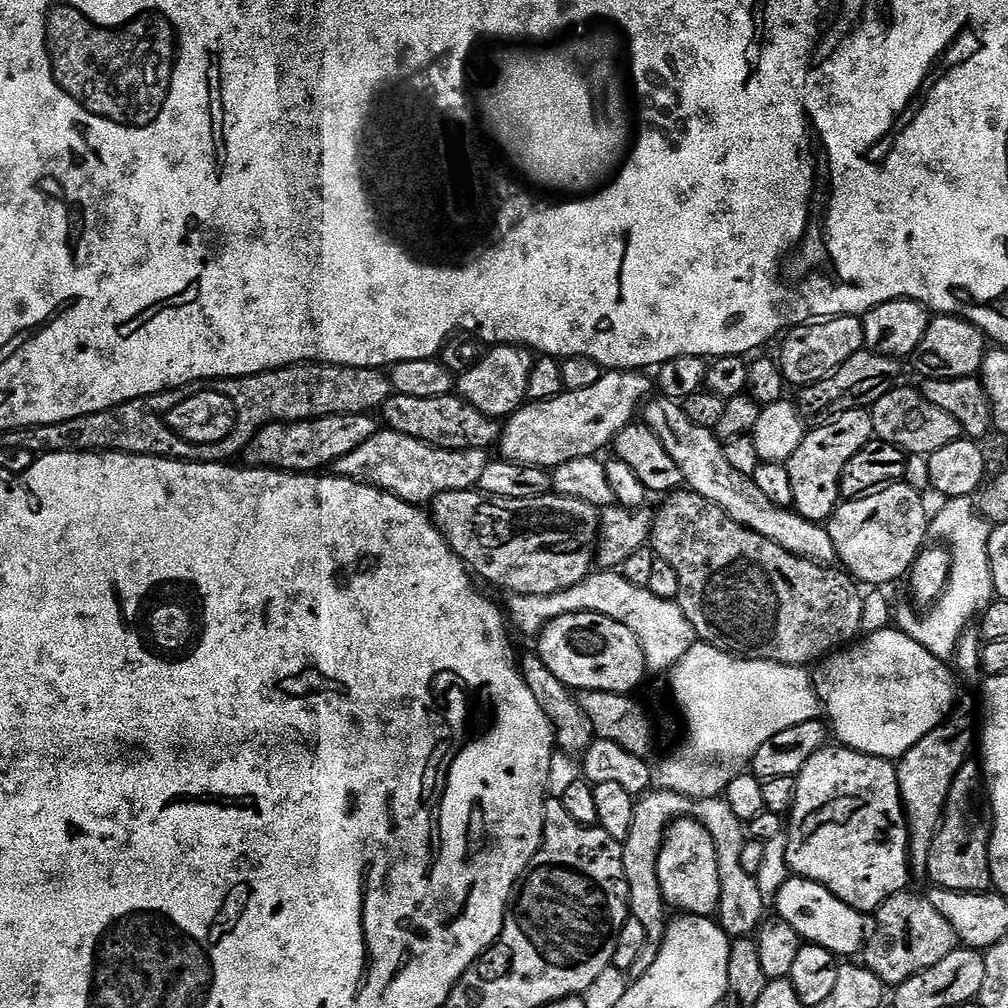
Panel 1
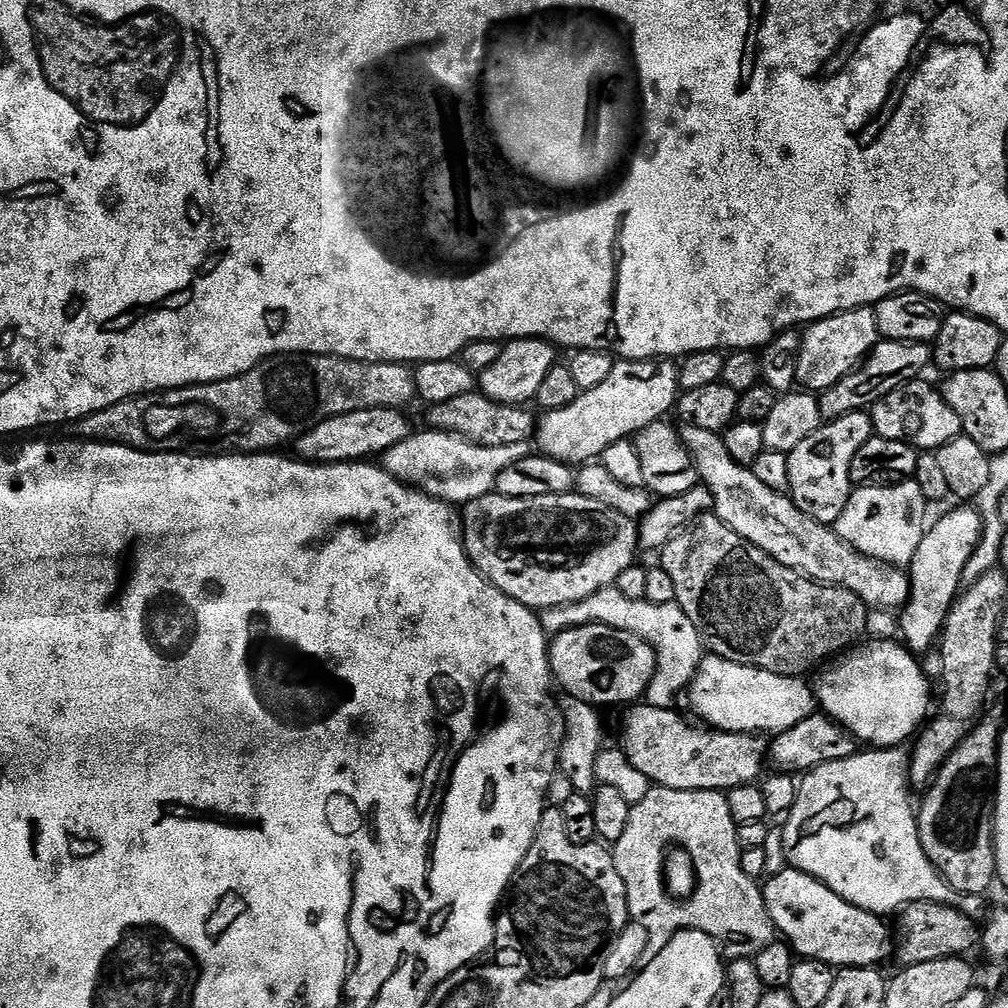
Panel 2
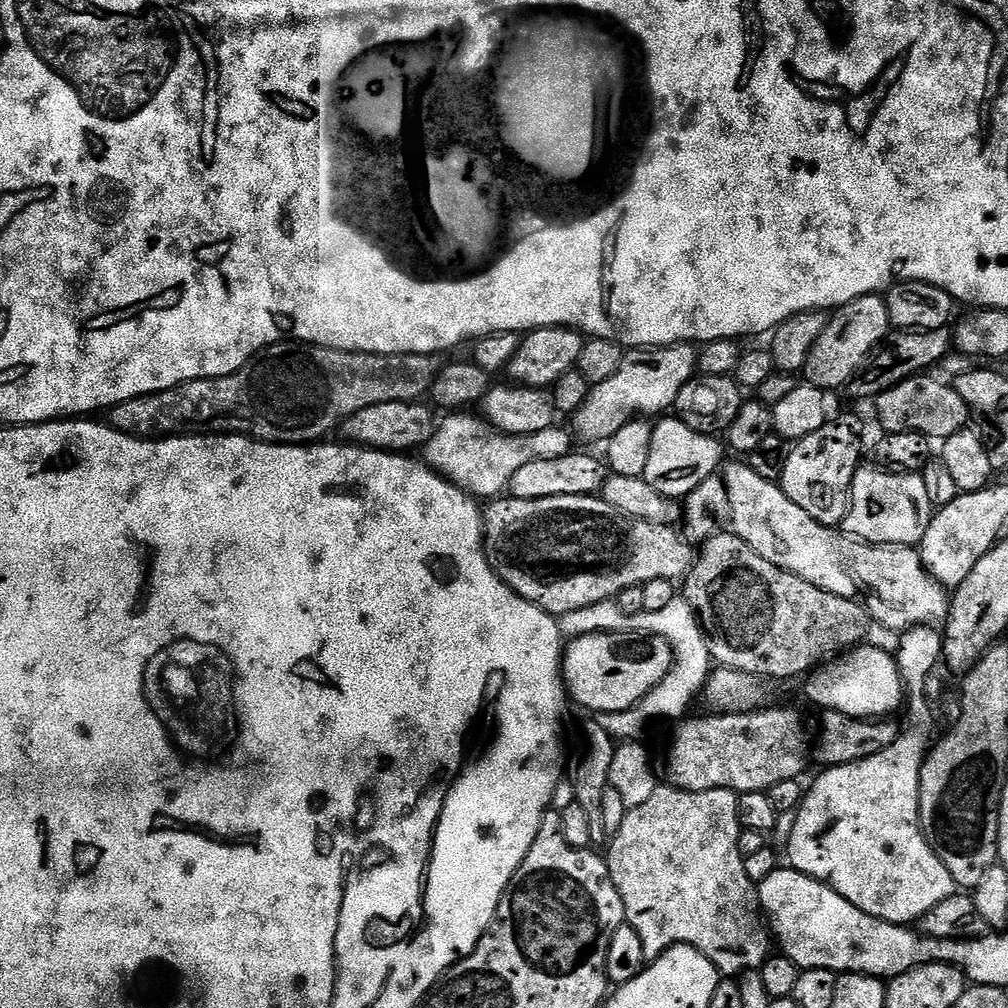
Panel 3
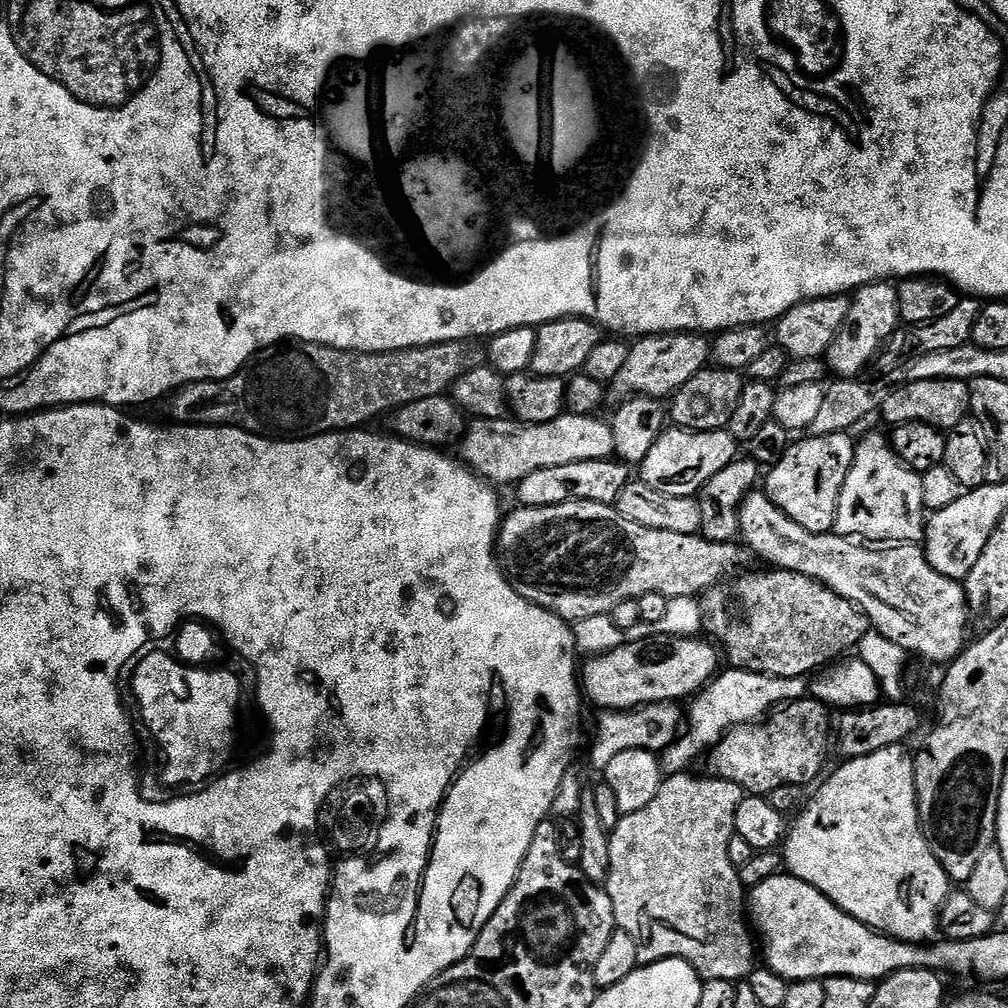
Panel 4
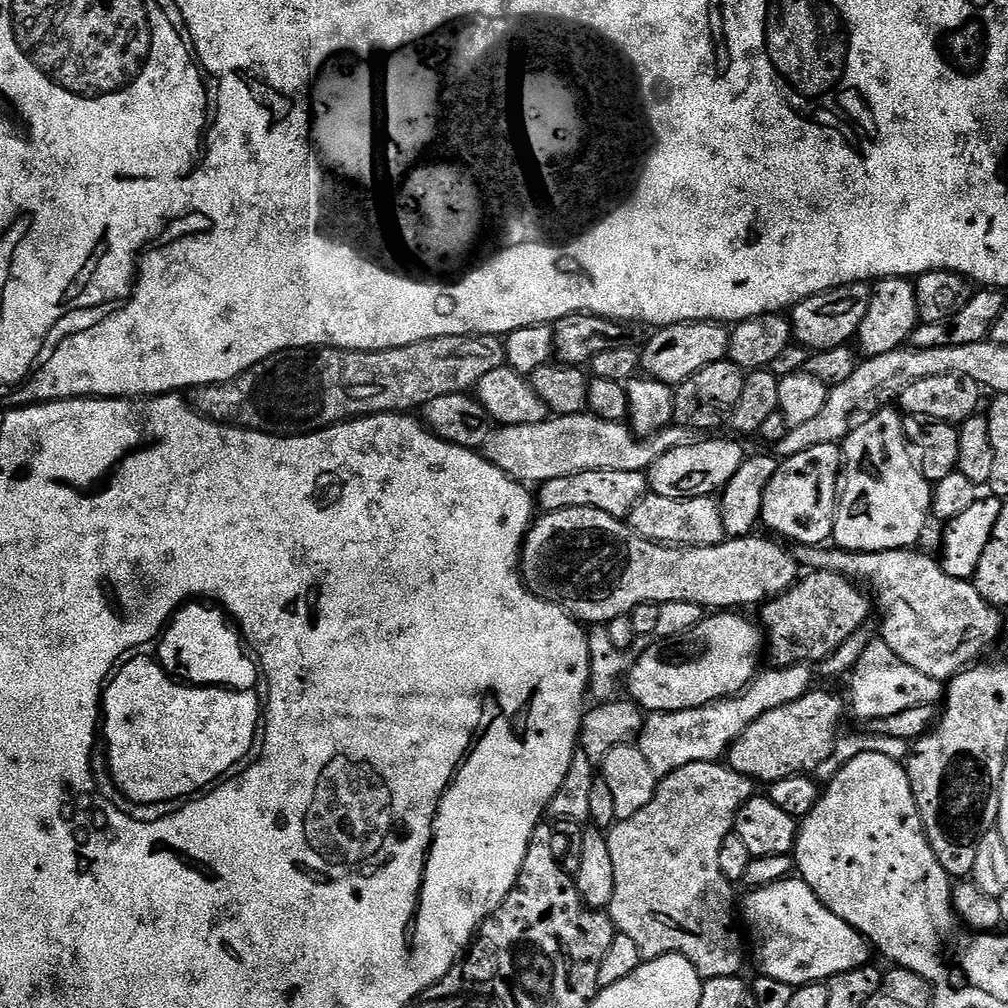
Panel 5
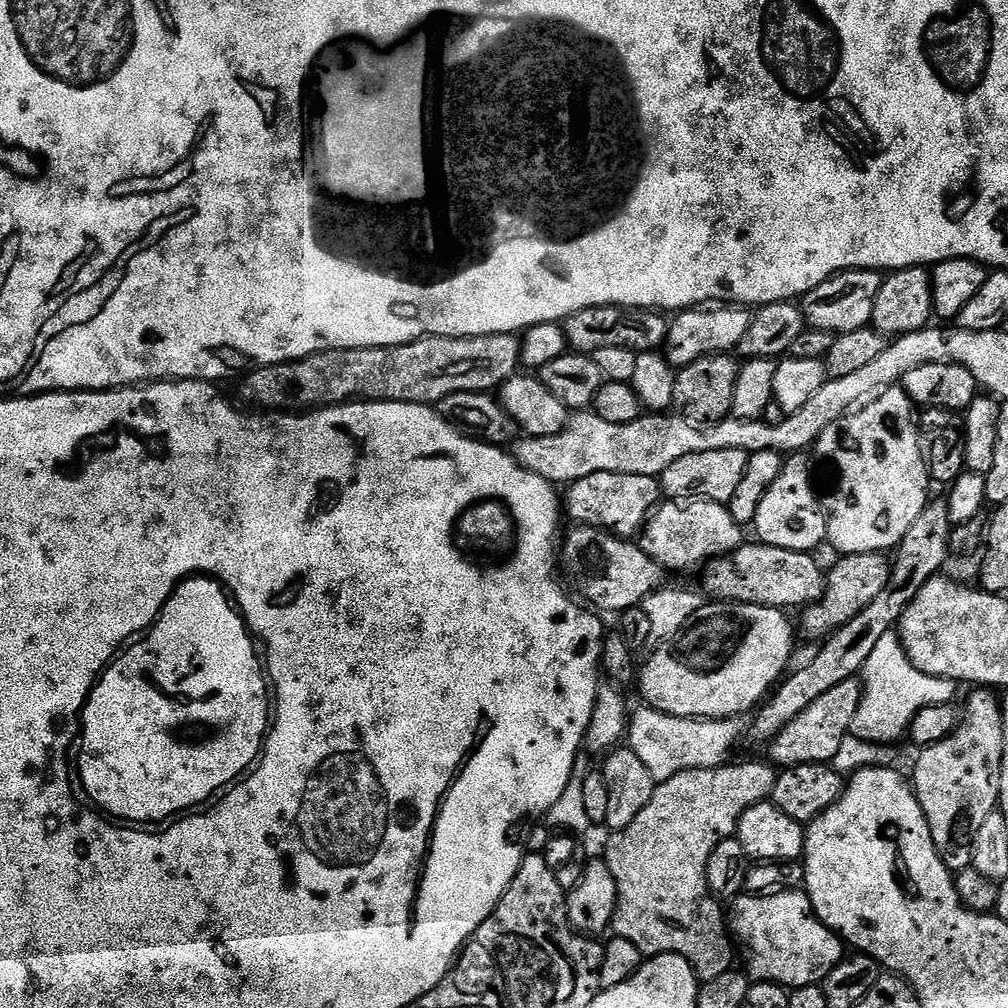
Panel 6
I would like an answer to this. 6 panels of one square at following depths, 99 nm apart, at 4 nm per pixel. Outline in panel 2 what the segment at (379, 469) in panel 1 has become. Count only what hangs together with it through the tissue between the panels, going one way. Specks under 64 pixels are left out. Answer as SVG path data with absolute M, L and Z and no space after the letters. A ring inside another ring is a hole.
M429 427L423 431L413 431L404 442L398 442L383 452L382 467L395 480L453 506L463 506L474 502L474 498L493 495L498 474L502 474L506 466L514 466L514 462L533 455L534 452L531 443L518 446L478 446L453 432Z

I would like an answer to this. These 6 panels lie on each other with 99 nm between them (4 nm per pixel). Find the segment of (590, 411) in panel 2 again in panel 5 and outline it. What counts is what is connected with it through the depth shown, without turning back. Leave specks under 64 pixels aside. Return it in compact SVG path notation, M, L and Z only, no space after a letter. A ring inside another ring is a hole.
M695 320L670 324L647 337L646 343L640 352L640 366L647 375L653 376L658 382L670 385L686 382L702 366L710 366L710 362L718 362L728 355L730 346L730 332L723 323L710 320ZM725 328L725 329L724 329Z

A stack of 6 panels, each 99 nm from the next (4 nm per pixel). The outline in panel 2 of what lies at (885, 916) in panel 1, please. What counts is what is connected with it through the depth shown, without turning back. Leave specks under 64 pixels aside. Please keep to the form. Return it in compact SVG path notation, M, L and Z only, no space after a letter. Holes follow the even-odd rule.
M923 900L922 902L918 902L917 904L909 904L907 908L903 909L895 917L896 920L896 928L894 924L894 960L897 960L897 965L900 966L907 966L910 964L921 964L922 962L934 962L935 960L941 960L942 958L950 958L951 956L958 956L961 958L967 957L969 954L968 951L971 950L972 947L979 945L982 940L982 932L981 929L978 927L976 928L976 924L971 915L967 912L961 912L959 908L954 908L950 904L935 904L934 902L930 902L929 900Z

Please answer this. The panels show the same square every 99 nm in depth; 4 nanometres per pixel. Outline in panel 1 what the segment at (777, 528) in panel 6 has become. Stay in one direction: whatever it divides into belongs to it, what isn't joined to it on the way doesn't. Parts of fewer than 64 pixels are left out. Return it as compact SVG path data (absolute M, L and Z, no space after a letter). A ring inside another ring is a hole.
M852 408L831 417L829 424L821 428L805 431L802 446L794 450L792 457L786 461L790 474L790 486L794 486L792 508L802 518L813 522L826 522L835 513L841 503L840 479L846 462L858 454L874 439L874 422L868 408Z

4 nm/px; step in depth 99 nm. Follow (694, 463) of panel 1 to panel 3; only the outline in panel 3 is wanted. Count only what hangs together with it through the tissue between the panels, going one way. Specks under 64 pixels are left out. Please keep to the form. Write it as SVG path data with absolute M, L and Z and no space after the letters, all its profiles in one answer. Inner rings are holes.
M725 463L722 468L726 492L730 494L730 510L732 511L731 531L746 546L750 546L766 562L774 562L782 570L826 590L830 594L838 594L838 598L852 600L858 606L868 611L869 617L875 623L892 628L902 633L909 628L921 626L940 626L948 619L949 593L943 584L933 580L930 573L924 568L920 560L920 553L915 547L898 544L866 544L855 539L836 528L822 526L802 506L790 502L782 491L779 483L774 480L762 478L754 474L747 463Z

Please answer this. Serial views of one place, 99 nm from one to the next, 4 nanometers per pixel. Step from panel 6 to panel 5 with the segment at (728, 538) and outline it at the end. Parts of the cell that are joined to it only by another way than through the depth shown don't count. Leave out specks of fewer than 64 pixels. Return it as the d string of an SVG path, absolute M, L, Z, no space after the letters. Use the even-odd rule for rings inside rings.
M649 491L648 495L643 496L634 506L634 510L630 510L626 522L642 538L656 544L701 548L720 544L726 539L720 506L712 496L662 498L662 494Z

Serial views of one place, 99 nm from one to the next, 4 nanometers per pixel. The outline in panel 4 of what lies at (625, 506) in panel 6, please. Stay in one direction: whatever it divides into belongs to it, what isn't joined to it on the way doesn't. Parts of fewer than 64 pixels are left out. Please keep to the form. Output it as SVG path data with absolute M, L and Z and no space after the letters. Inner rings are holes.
M616 458L570 462L567 466L549 466L546 470L534 470L534 474L526 474L526 478L515 485L514 492L520 499L517 501L525 508L558 506L571 500L615 505L618 494L622 494L633 476L633 469Z

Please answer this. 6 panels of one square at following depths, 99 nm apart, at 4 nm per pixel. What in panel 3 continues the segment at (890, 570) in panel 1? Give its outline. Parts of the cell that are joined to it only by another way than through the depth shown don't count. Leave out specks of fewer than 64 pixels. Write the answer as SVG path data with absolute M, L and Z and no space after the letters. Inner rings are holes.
M861 466L856 470L843 531L866 544L919 546L934 515L930 497L926 495L923 475L871 467Z

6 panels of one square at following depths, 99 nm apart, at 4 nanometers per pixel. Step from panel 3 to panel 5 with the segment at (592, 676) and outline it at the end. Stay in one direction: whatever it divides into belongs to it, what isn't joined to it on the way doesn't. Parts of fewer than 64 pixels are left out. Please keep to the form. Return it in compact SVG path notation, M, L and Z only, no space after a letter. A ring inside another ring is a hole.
M720 610L715 614L705 615L703 620L692 626L688 631L681 635L670 635L657 639L636 661L632 664L632 669L629 670L628 676L626 672L626 692L633 701L640 706L645 713L655 714L664 712L678 712L678 711L690 711L692 708L704 708L717 700L726 700L731 696L735 696L737 693L741 693L758 675L758 667L756 663L759 662L760 656L762 660L762 629L755 619L747 620L744 614L741 614L736 610Z

